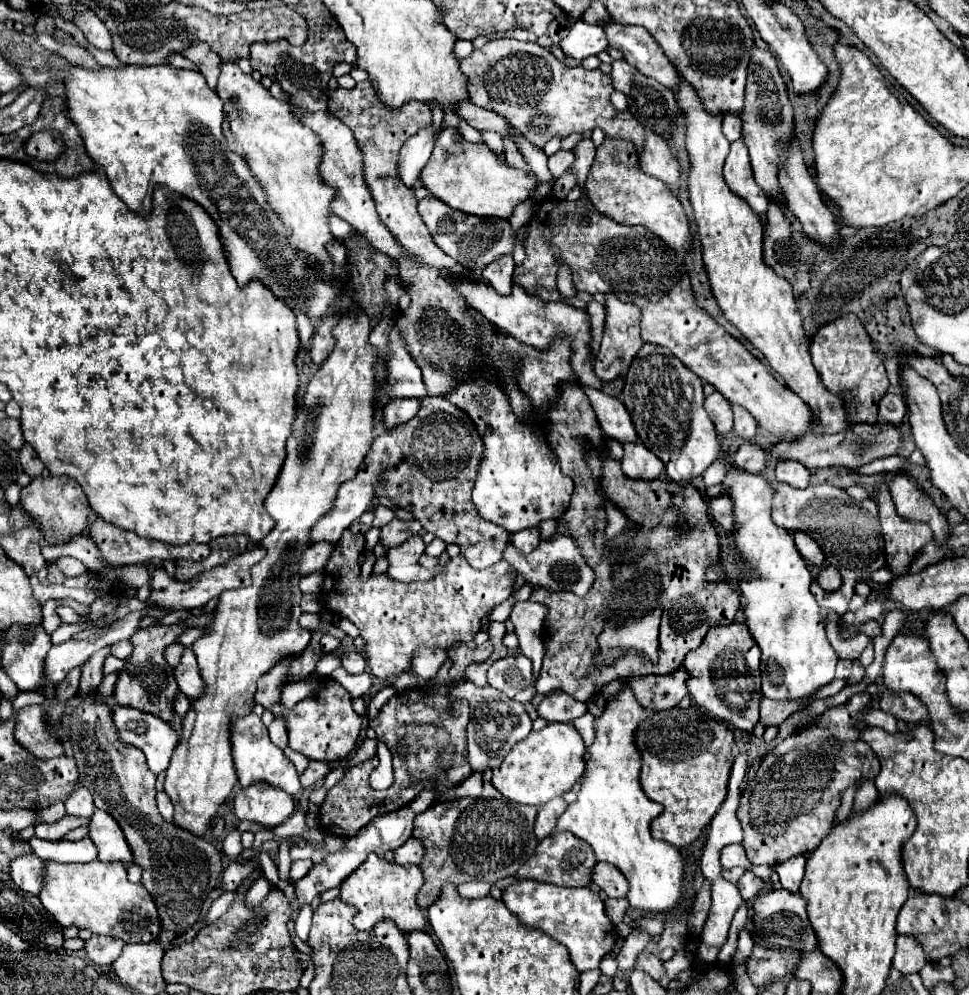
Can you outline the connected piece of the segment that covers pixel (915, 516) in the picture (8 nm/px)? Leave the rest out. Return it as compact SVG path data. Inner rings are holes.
M906 473L894 475L890 481L890 493L902 517L912 519L912 521L928 521L932 525L934 539L938 543L944 543L948 539L946 517L938 511L932 499L914 485L910 475Z

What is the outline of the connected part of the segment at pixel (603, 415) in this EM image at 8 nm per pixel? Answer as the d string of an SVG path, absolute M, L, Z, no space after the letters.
M586 389L586 395L592 403L592 409L598 417L598 423L602 425L602 431L606 437L616 439L620 443L634 443L638 441L638 433L632 425L630 413L626 411L626 407L622 405L620 399L604 395L602 391L596 389Z

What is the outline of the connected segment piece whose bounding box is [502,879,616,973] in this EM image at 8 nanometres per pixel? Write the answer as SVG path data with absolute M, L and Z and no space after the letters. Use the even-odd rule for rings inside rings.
M514 879L504 889L502 901L522 921L522 925L528 925L532 929L540 929L542 933L546 933L554 941L562 943L568 949L568 953L570 953L570 961L574 963L574 967L580 973L582 971L590 971L590 969L598 969L600 961L604 959L604 955L608 955L612 951L614 943L616 943L616 927L608 919L608 915L604 913L604 903L598 897L598 893L592 893L588 887L572 887L570 889L570 887L538 883L538 881L530 881L530 879Z

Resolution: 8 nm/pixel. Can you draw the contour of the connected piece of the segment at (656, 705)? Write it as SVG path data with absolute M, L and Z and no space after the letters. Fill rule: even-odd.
M676 669L668 675L646 675L634 677L630 683L642 707L648 711L666 711L676 707L688 695L688 671Z

